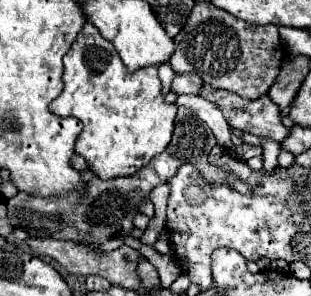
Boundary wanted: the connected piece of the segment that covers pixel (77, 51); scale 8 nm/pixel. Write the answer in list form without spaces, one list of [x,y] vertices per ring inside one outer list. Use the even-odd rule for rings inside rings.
[[[86,22],[76,36],[70,50],[64,54],[64,74],[62,74],[64,90],[62,94],[50,104],[50,110],[56,116],[74,116],[82,120],[84,128],[80,136],[76,138],[76,154],[84,156],[90,164],[90,168],[104,180],[116,178],[116,176],[130,176],[136,172],[136,168],[142,168],[152,160],[152,156],[160,154],[168,140],[172,138],[174,128],[174,116],[178,106],[168,104],[162,94],[162,82],[158,78],[156,66],[146,66],[136,72],[128,72],[122,64],[116,48],[104,40],[104,36],[98,32],[98,28],[90,22]]]

